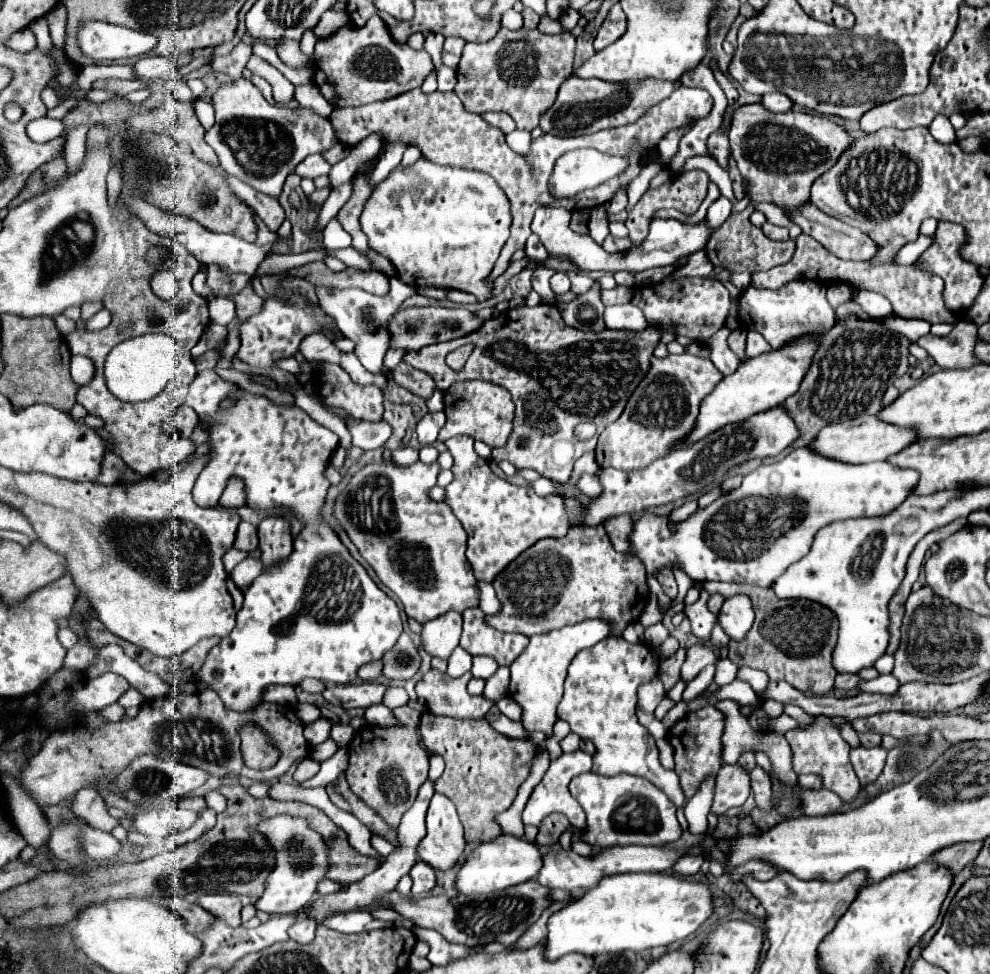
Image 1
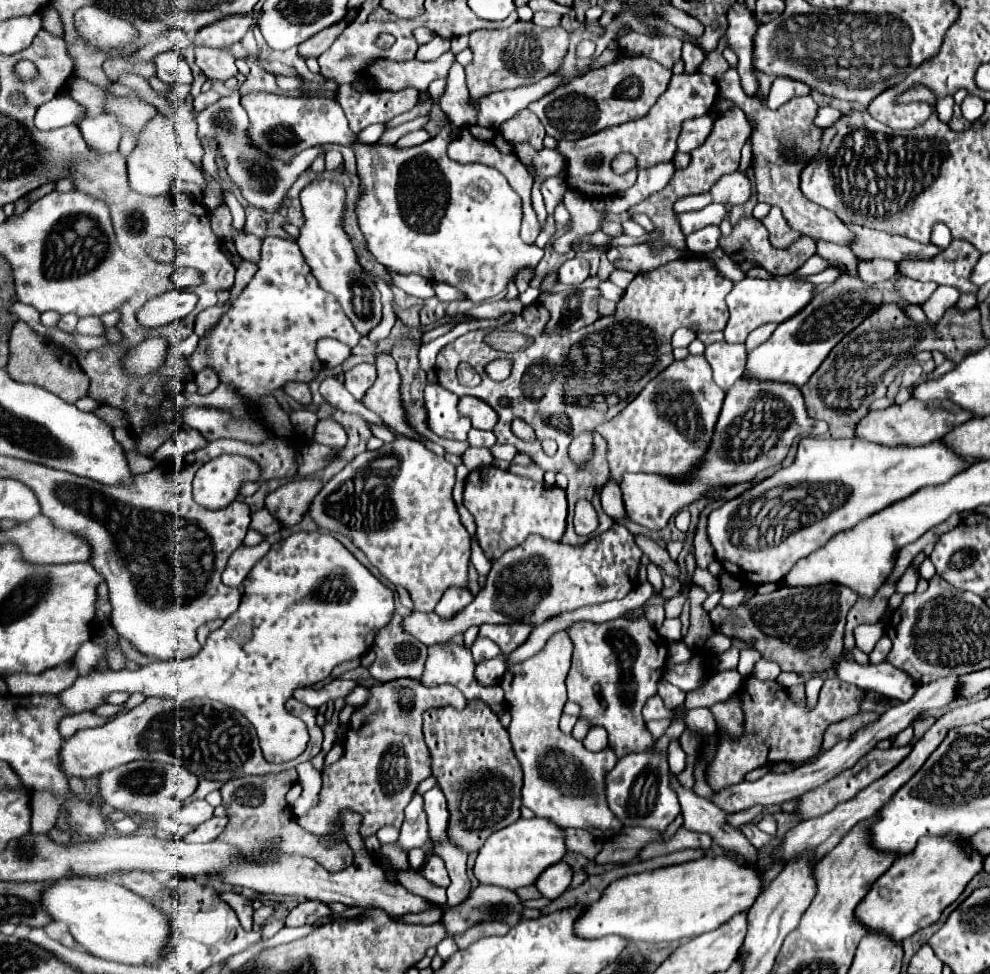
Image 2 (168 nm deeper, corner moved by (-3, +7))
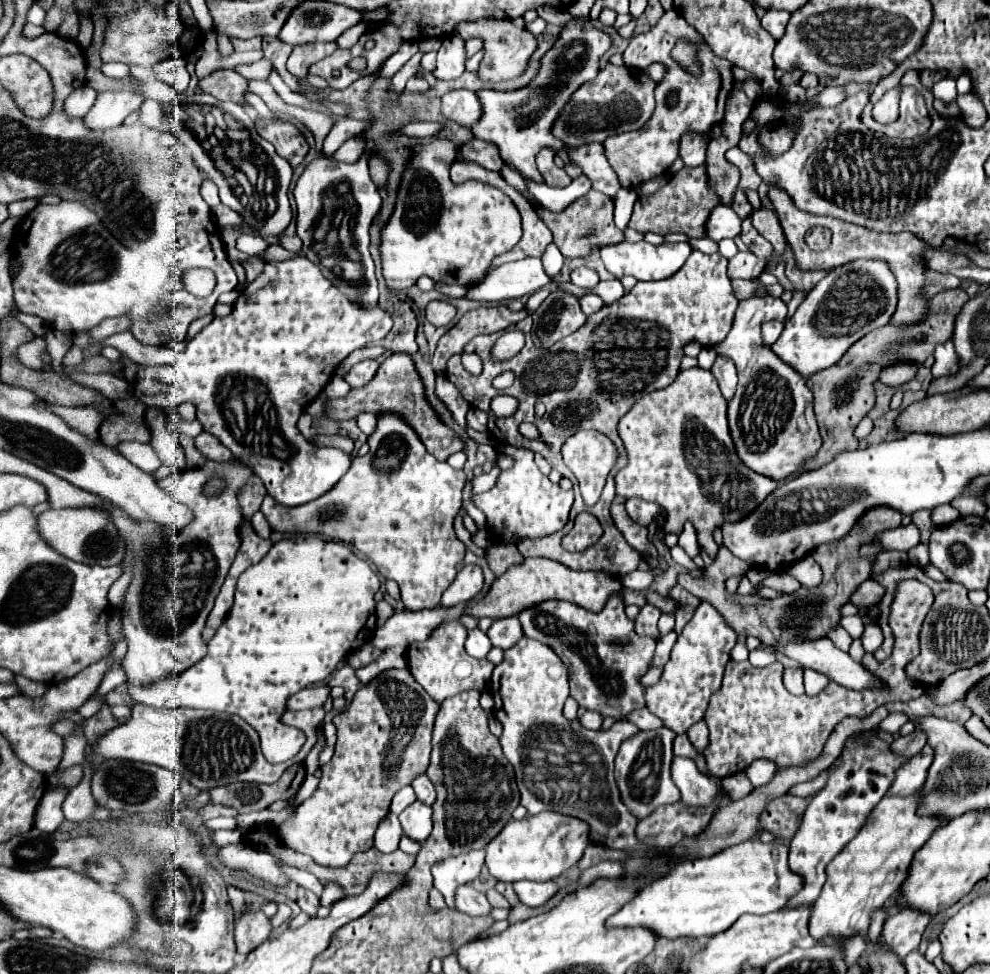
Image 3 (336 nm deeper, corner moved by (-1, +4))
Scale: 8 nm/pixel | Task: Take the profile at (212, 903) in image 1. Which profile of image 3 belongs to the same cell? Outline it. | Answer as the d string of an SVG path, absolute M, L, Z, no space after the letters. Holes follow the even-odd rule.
M243 911L235 919L235 943L241 955L261 945L271 933L271 923L261 911Z

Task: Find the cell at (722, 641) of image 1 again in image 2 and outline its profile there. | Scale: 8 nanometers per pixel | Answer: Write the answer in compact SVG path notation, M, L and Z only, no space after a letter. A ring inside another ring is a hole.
M741 586L737 592L727 592L727 594L723 594L723 598L721 598L721 606L739 606L743 600L745 600L745 596L747 596L747 586Z

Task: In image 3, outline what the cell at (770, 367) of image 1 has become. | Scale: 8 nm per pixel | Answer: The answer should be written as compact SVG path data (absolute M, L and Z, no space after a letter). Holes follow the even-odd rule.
M857 259L845 263L825 275L797 307L795 315L785 321L781 337L771 345L771 351L791 365L799 375L809 377L825 367L831 367L841 355L869 331L883 327L897 305L897 281L885 261Z

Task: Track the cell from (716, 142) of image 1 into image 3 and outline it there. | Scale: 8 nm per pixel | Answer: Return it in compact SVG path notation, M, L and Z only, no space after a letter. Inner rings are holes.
M707 163L699 167L683 167L673 173L669 183L657 193L639 197L629 219L629 227L635 231L653 231L653 233L685 233L687 237L705 237L705 219L709 211L721 203L721 197L715 193L713 183L707 175Z

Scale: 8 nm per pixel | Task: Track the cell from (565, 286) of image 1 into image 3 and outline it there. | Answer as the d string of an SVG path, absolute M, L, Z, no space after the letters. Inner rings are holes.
M577 267L577 269L571 271L571 281L579 287L593 287L593 285L599 283L599 277L589 267Z

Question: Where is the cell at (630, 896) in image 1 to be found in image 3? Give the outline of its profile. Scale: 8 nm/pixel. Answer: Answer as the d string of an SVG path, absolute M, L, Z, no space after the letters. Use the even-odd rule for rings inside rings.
M745 841L727 847L711 857L679 863L673 869L669 869L661 879L655 879L653 883L641 887L637 895L621 907L621 911L617 911L605 921L605 927L645 927L653 931L657 937L665 939L713 937L717 933L727 931L743 913L765 915L779 911L787 903L787 899L801 889L801 879L787 867L787 851L787 845L781 841Z

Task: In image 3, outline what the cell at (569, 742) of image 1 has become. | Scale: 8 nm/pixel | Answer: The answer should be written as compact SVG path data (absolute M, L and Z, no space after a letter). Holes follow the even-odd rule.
M587 711L583 717L579 717L579 723L585 727L585 729L599 729L601 723L603 723L603 717L597 715L595 711Z

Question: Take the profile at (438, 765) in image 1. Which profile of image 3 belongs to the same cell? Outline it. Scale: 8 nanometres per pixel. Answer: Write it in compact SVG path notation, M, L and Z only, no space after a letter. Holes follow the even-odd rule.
M411 785L403 787L401 791L397 791L397 795L393 797L393 803L391 803L391 813L399 815L405 807L409 807L413 801L415 801L415 791Z

